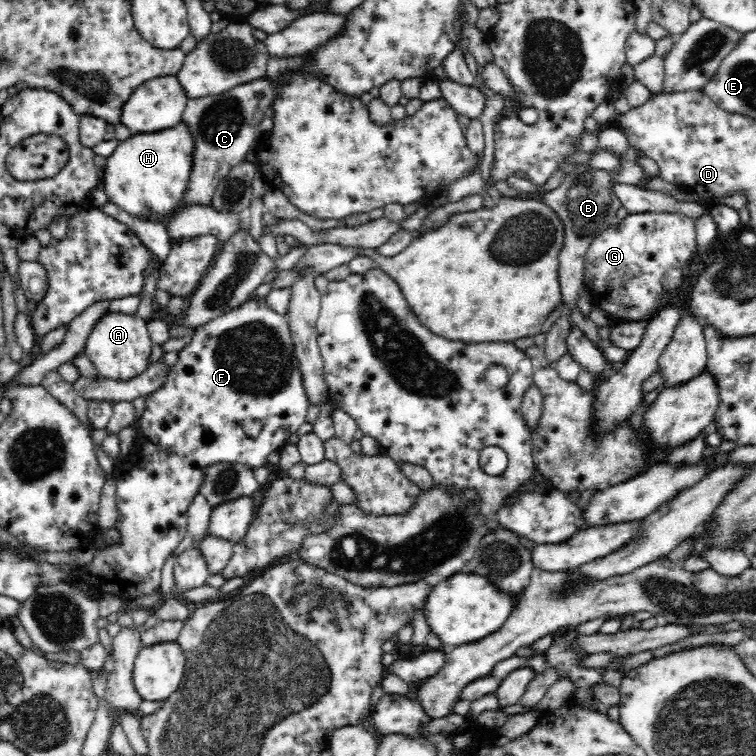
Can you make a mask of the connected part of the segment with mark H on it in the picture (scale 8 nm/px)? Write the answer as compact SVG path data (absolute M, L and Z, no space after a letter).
M180 121L176 126L156 133L131 135L123 142L124 144L118 144L114 152L108 156L107 165L100 177L100 187L109 194L110 202L147 221L164 220L172 212L179 211L186 202L194 162L194 133L190 132L188 125Z

